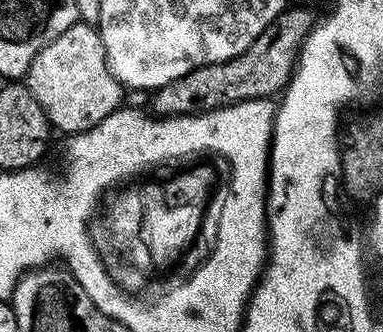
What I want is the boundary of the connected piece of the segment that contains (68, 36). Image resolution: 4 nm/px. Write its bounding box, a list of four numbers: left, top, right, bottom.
[27,22,123,134]

